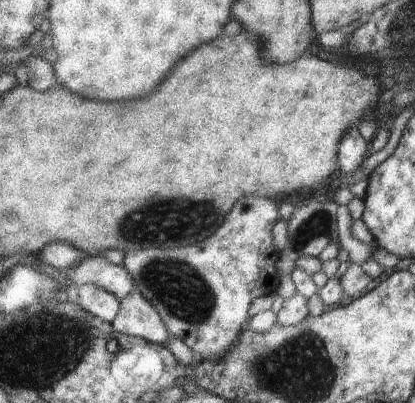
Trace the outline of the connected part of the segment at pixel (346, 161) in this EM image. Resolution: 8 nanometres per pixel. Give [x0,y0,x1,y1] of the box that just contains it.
[336,125,370,176]

